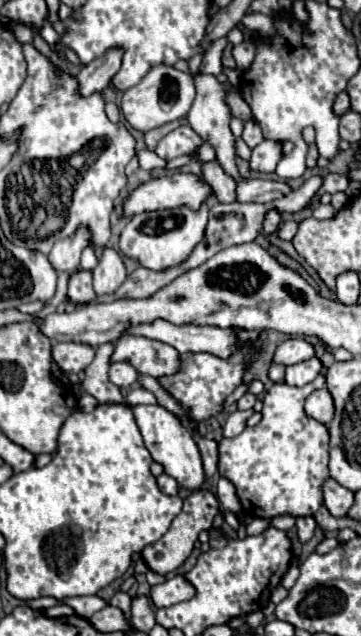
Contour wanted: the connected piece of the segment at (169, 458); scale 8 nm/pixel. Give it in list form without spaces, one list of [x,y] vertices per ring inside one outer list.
[[[134,406],[132,410],[148,452],[158,464],[164,466],[164,472],[172,476],[188,492],[200,488],[204,482],[204,470],[202,470],[202,458],[192,438],[192,432],[186,426],[182,426],[182,422],[162,406]]]

